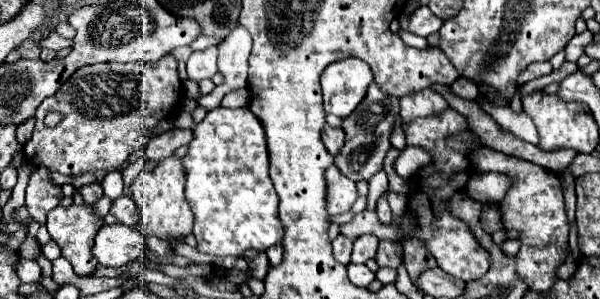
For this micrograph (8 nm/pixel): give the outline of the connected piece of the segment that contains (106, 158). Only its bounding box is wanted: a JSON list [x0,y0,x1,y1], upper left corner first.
[23,54,181,176]

